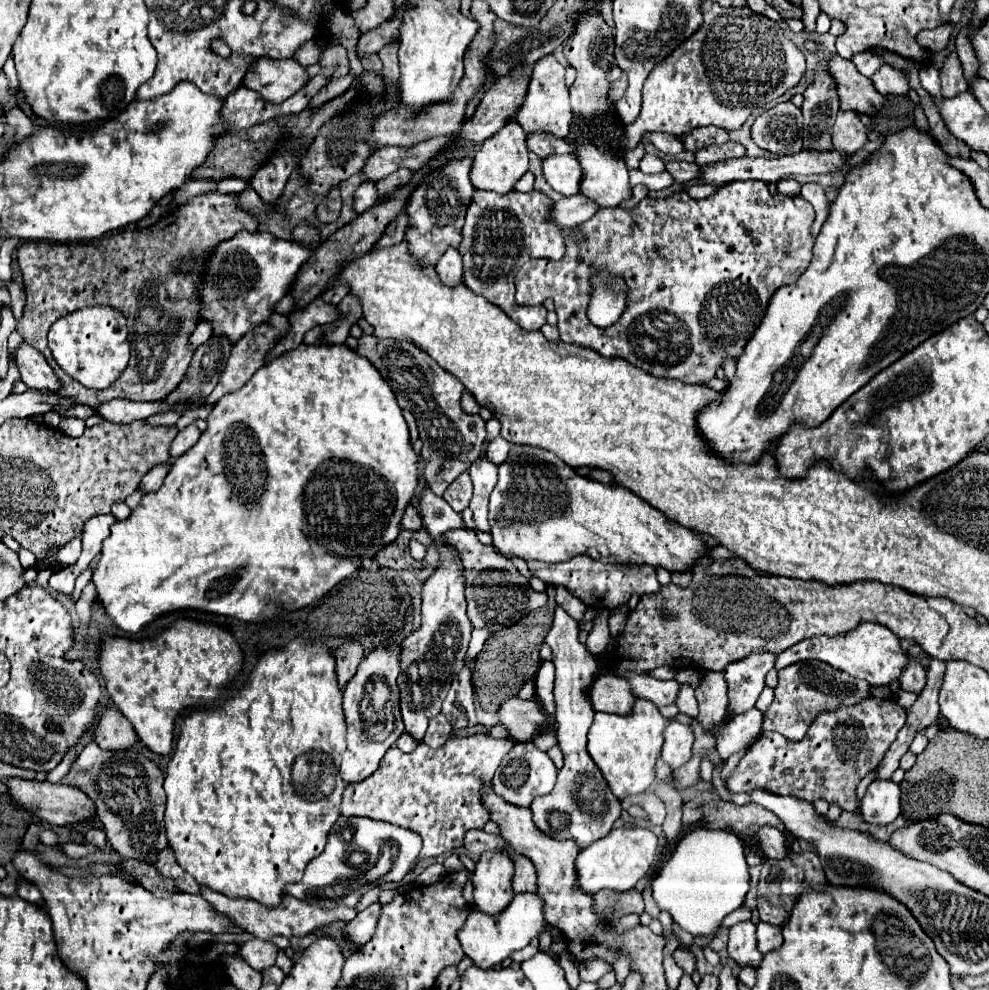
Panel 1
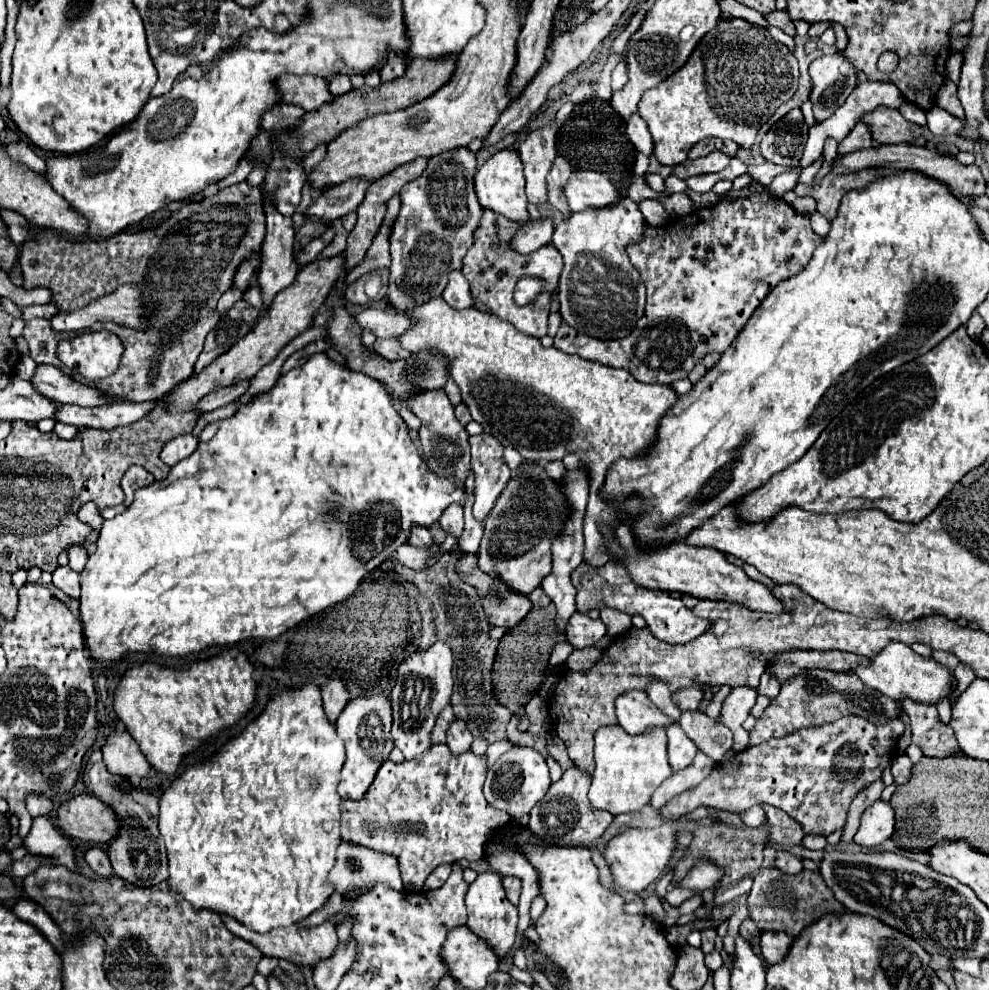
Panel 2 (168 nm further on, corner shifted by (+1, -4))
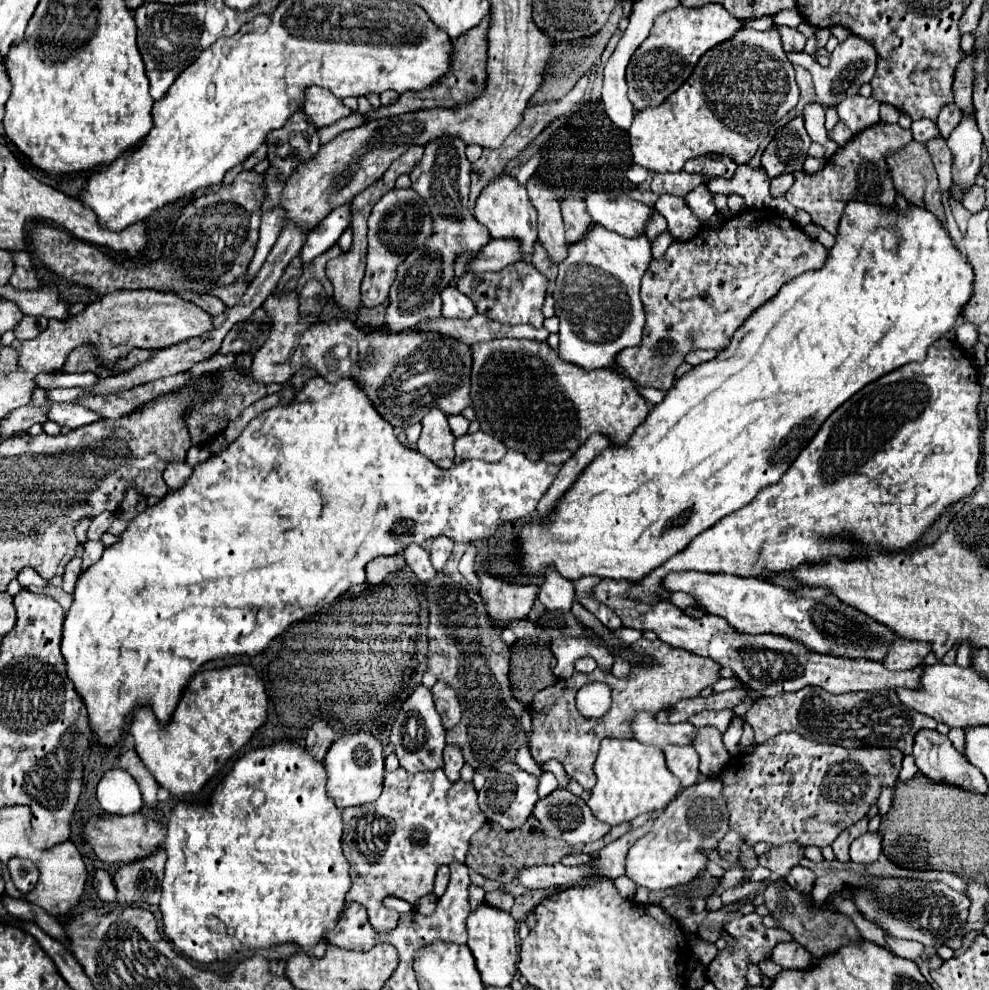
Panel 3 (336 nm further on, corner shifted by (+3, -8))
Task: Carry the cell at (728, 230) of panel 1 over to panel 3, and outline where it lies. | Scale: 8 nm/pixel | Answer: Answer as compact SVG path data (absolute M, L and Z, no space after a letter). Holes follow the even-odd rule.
M743 210L727 218L719 228L701 228L691 240L675 240L661 260L653 260L643 276L641 300L647 314L647 324L643 330L643 342L637 348L625 348L617 356L621 370L641 386L653 386L667 392L675 382L675 370L683 362L685 354L691 350L723 350L735 330L765 302L769 302L785 282L795 276L817 270L825 264L827 248L817 240L811 240L799 226L791 220L779 216L777 212L763 210Z

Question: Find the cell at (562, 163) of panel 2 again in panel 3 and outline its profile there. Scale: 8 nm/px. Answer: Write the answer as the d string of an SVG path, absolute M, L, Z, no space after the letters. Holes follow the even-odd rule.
M571 196L565 198L561 202L561 212L563 212L569 244L575 244L577 240L581 240L581 236L585 236L585 232L589 232L589 228L595 224L585 208L585 202L579 198L571 198Z

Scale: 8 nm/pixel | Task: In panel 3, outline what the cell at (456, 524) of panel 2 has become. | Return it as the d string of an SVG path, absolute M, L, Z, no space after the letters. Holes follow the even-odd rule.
M439 536L433 540L429 556L431 556L431 564L435 566L435 570L441 570L445 566L445 562L451 556L451 550L453 550L453 540L449 540L445 536Z

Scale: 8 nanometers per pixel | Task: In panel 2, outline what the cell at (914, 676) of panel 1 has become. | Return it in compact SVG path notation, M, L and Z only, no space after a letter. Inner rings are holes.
M903 700L903 710L909 716L913 742L923 750L925 756L951 756L961 752L953 730L939 720L937 706L915 704L915 700Z

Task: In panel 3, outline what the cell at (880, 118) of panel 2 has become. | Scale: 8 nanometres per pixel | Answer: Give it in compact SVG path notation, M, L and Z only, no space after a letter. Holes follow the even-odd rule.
M909 142L901 152L891 154L891 156L887 158L887 164L889 164L889 168L891 168L891 176L893 176L893 182L895 182L897 192L899 192L909 204L933 212L933 214L939 218L939 222L945 226L943 198L941 198L937 174L935 174L935 168L933 168L933 162L931 162L931 156L929 156L925 144L921 144L921 142Z

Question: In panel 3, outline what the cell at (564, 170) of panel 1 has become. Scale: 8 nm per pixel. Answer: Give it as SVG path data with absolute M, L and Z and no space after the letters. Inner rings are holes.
M589 192L585 204L597 224L625 238L647 234L647 222L653 216L653 208L647 204L631 200L629 196L609 198L607 192Z

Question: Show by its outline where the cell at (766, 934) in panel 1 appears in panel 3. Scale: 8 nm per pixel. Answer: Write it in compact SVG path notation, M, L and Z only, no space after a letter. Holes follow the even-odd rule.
M797 942L777 944L771 960L783 968L793 968L793 970L811 968L815 962L815 958L809 956L809 952L805 952L805 948L801 948L801 944L797 944Z

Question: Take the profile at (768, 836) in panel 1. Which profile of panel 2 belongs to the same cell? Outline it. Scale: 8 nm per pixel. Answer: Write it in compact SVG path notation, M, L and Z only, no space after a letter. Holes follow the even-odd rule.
M777 850L777 856L775 856L775 868L787 872L787 874L797 874L803 870L801 866L801 860L797 856L793 856L791 852L787 850Z

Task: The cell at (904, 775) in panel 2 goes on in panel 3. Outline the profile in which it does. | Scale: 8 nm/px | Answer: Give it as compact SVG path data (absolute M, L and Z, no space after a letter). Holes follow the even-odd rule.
M891 786L891 788L883 788L883 792L881 792L879 800L877 800L877 814L879 814L879 816L885 816L885 814L887 814L889 806L891 806L893 792L895 792L895 786Z

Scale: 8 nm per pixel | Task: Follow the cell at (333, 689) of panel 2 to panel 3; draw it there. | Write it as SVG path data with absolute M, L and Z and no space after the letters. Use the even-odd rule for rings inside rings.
M317 720L305 738L305 748L315 756L315 760L321 762L325 758L329 746L333 744L333 740L335 740L335 734L333 734L331 726L325 720Z

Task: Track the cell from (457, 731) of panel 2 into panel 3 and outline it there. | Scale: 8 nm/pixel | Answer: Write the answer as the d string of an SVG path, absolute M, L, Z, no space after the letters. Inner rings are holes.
M445 746L445 752L443 752L443 770L445 770L445 776L451 780L451 782L457 782L459 780L459 772L461 772L461 766L463 766L463 754L457 746Z

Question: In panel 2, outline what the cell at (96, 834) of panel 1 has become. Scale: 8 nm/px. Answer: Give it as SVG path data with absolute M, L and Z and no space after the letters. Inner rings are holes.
M99 846L89 848L89 850L85 852L85 860L87 860L87 864L95 870L97 876L103 876L103 878L113 876L113 868L111 868L109 858L107 858L107 852L105 852L103 848L99 848Z

